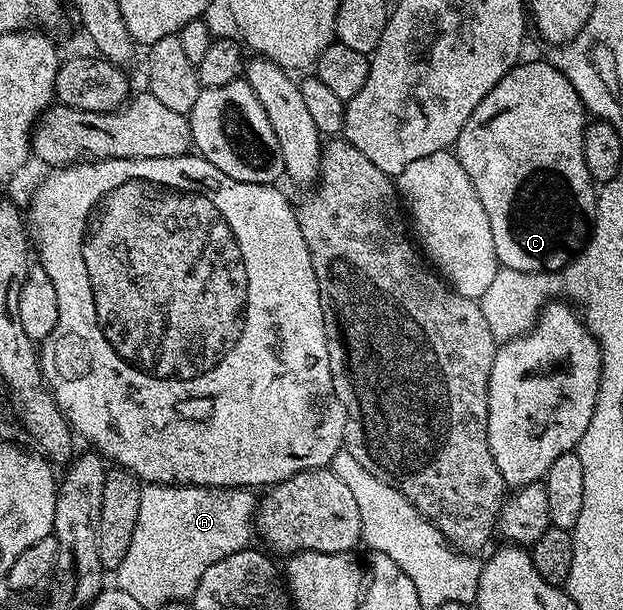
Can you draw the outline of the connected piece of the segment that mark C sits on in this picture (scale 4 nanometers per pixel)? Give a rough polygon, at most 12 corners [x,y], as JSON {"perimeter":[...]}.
{"perimeter":[[520,61],[453,153],[500,267],[563,269],[591,237],[589,115]]}

